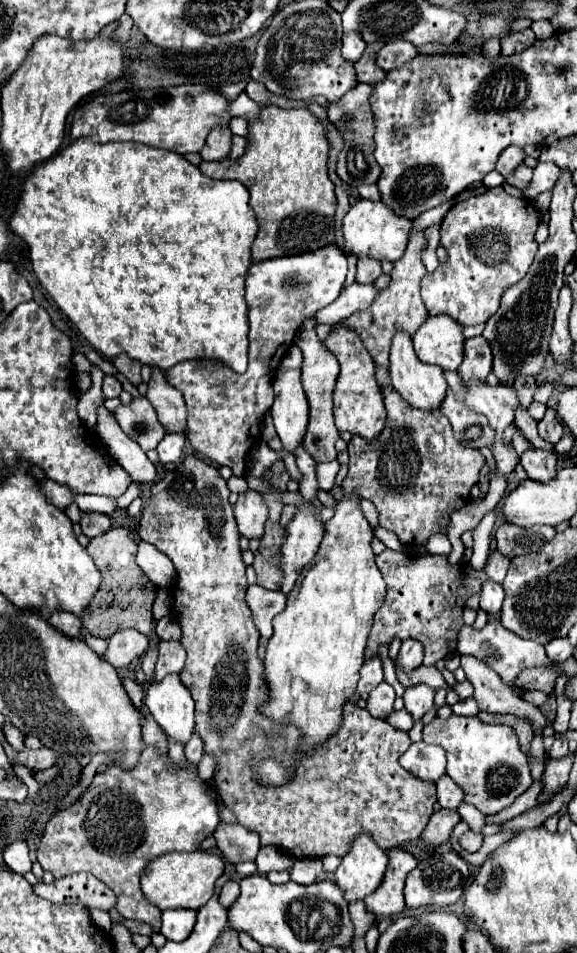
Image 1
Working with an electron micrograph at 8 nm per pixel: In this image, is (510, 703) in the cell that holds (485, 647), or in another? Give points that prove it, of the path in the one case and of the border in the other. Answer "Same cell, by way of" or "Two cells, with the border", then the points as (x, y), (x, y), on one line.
Two cells, with the border (461, 655), (474, 656), (478, 661), (484, 662), (491, 670), (494, 670), (494, 673), (497, 673), (503, 684), (512, 687)

